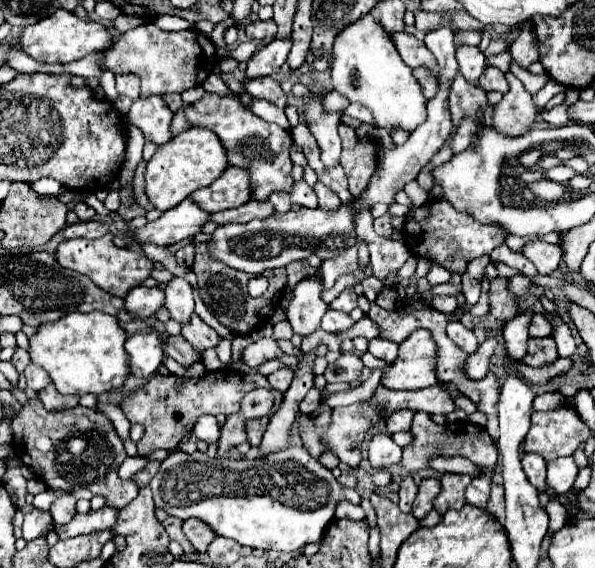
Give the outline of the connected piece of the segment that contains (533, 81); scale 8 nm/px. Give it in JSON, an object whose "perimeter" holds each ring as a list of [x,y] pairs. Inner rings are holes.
{"perimeter":[[[513,62],[513,66],[511,66],[511,72],[523,82],[523,86],[527,88],[527,92],[531,92],[531,94],[535,94],[537,90],[541,90],[541,88],[547,84],[547,76],[545,76],[545,74],[531,74],[531,72],[527,72],[525,68],[517,66],[515,62]]]}

